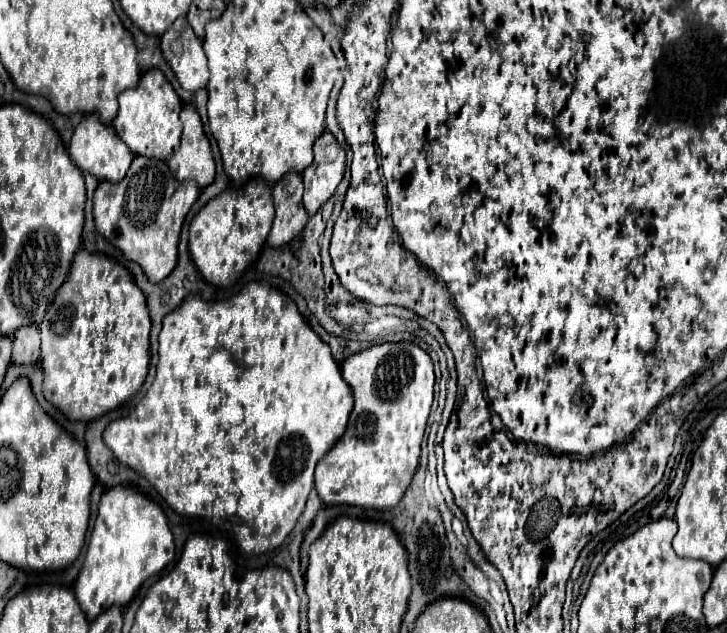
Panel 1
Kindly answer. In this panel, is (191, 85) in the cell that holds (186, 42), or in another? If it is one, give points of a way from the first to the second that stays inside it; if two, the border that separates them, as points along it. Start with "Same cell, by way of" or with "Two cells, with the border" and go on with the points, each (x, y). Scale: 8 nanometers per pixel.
Same cell, by way of (185, 64)

